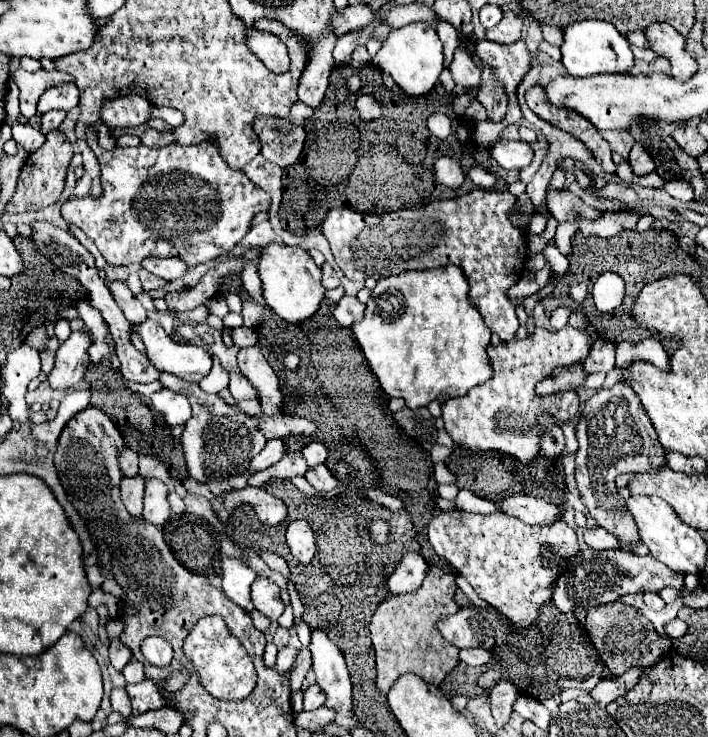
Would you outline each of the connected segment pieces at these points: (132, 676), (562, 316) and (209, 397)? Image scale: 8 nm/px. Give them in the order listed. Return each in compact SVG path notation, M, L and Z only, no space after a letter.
M133 658L125 668L123 668L123 676L129 684L137 684L137 682L143 682L145 680L145 670L143 670L143 664Z
M559 306L559 308L553 310L553 314L551 314L551 326L553 326L555 330L559 330L559 328L567 326L567 318L569 318L569 308L567 308L567 306Z
M161 372L159 382L169 390L181 390L181 394L189 398L193 408L193 418L187 422L180 437L189 474L203 484L215 480L225 482L225 478L229 480L233 476L245 474L249 470L251 458L257 456L265 446L265 436L257 428L261 416L247 416L227 406L221 398L215 398L215 394L205 394L197 384L189 384L167 372Z

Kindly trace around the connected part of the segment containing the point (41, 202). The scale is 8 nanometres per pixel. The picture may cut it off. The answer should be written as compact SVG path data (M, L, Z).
M51 130L47 134L43 146L35 154L27 156L27 160L21 168L19 180L17 180L15 194L5 206L5 214L33 212L33 210L41 210L41 208L57 202L61 192L63 192L63 186L65 186L65 172L67 172L71 158L73 158L73 150L71 150L67 136L61 130Z

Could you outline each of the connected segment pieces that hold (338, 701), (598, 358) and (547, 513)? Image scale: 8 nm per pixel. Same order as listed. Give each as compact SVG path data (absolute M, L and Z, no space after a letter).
M323 630L311 632L309 650L313 654L313 670L317 674L317 684L327 694L325 706L333 708L341 716L349 716L353 712L351 678L341 650L327 638Z
M599 338L599 342L595 342L595 346L593 346L591 354L587 356L587 360L583 362L583 366L589 374L609 372L615 366L615 344Z
M517 494L517 496L511 496L497 504L509 516L515 516L533 526L545 526L545 524L557 522L563 518L563 512L559 510L559 506L553 506L553 504L545 502L543 498L533 498L527 494Z

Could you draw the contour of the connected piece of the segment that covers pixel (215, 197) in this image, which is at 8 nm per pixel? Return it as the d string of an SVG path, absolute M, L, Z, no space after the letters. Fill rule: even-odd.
M93 126L87 128L85 134L87 144L101 166L103 192L101 196L71 196L61 206L61 214L69 224L81 228L87 238L93 240L111 266L139 264L147 256L175 256L187 262L187 266L215 260L217 256L227 254L249 232L255 214L269 210L269 194L245 178L245 174L231 170L215 146L207 142L197 146L179 146L177 142L171 142L163 148L147 148L141 144L135 148L117 146L115 150L103 150Z

